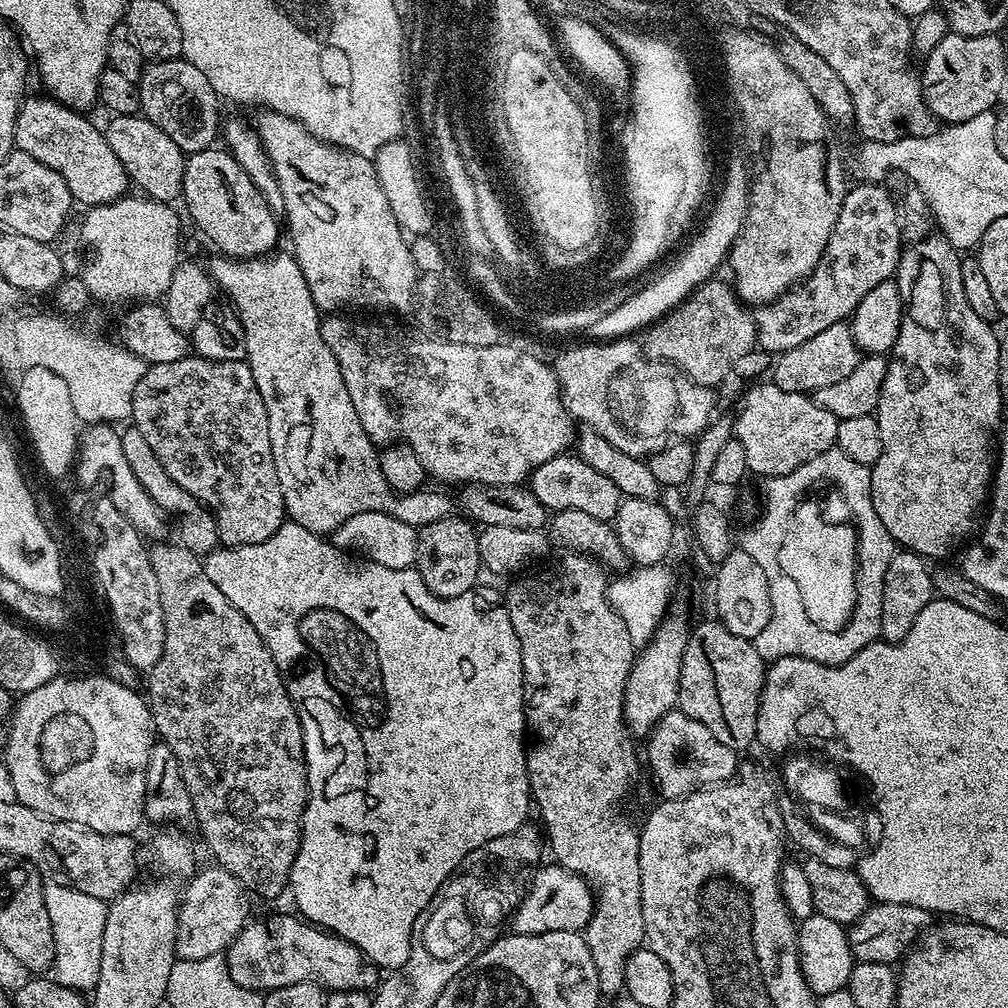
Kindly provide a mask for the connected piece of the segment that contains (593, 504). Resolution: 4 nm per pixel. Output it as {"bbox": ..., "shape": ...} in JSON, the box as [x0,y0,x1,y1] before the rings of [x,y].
{"bbox":[530,454,622,522],"shape":[[[575,454],[555,456],[550,462],[536,468],[530,477],[530,487],[538,502],[545,504],[549,510],[583,510],[593,518],[609,522],[615,521],[622,499],[618,486],[614,486],[606,474],[600,474],[594,466]]]}

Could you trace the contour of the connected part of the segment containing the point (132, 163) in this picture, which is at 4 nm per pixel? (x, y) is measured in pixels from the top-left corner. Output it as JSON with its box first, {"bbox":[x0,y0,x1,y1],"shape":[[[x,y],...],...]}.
{"bbox":[103,114,186,202],"shape":[[[143,114],[135,116],[112,116],[109,119],[108,128],[103,129],[106,142],[114,154],[118,154],[118,160],[127,170],[129,177],[141,188],[139,191],[145,197],[161,202],[176,202],[181,199],[183,190],[183,172],[186,154],[154,122],[147,120]]]}

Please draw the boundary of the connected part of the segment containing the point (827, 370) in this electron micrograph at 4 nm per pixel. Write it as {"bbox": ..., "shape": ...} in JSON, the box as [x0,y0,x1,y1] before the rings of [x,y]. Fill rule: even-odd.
{"bbox":[770,322,862,394],"shape":[[[841,322],[826,326],[826,330],[822,330],[822,334],[814,334],[814,338],[806,338],[802,346],[794,346],[794,350],[779,353],[770,376],[782,390],[811,394],[822,386],[830,386],[833,382],[846,378],[846,374],[852,373],[861,359],[862,353],[854,342],[851,327]]]}

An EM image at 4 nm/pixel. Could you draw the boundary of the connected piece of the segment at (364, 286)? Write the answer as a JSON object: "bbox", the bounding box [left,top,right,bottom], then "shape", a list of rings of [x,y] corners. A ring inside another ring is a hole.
{"bbox":[254,110,413,314],"shape":[[[264,110],[261,113],[261,116],[254,120],[254,127],[270,158],[274,174],[278,178],[278,186],[282,190],[284,199],[283,215],[288,216],[288,228],[292,231],[292,244],[296,247],[294,249],[296,265],[302,270],[302,274],[310,286],[310,294],[314,298],[316,307],[328,314],[336,314],[341,310],[352,310],[348,308],[397,308],[400,312],[404,312],[408,308],[409,311],[413,307],[413,263],[409,261],[408,252],[404,252],[407,239],[390,210],[390,202],[382,190],[382,182],[378,182],[375,163],[369,157],[352,152],[349,148],[340,148],[336,144],[330,144],[327,140],[320,139],[293,116],[284,116],[280,112],[271,110]]]}

